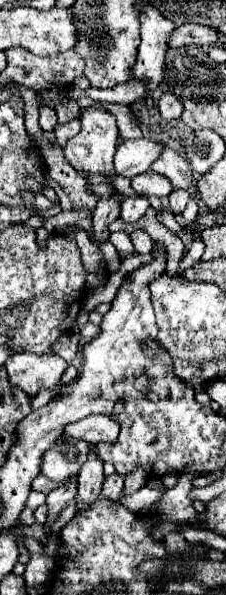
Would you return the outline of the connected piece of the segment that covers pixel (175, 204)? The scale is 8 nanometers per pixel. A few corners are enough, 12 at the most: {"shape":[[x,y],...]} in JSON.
{"shape":[[173,189],[169,207],[173,215],[181,215],[189,201],[185,189]]}

